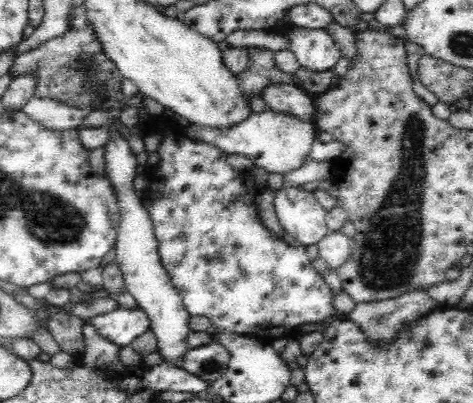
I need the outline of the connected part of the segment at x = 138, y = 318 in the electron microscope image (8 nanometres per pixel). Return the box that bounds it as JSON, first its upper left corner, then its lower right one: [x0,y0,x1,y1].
[89,308,150,347]

